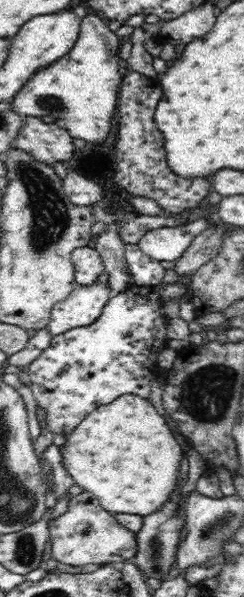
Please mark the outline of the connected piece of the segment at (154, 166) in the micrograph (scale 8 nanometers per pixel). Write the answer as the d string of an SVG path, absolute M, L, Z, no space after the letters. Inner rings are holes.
M130 70L122 79L118 97L119 137L115 145L118 169L114 182L133 196L155 200L166 213L199 207L209 193L212 181L207 178L185 179L169 168L162 135L154 121L154 114L161 100L161 86L157 77L150 78Z

